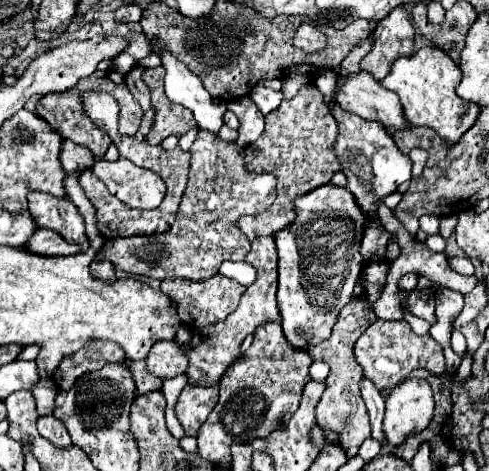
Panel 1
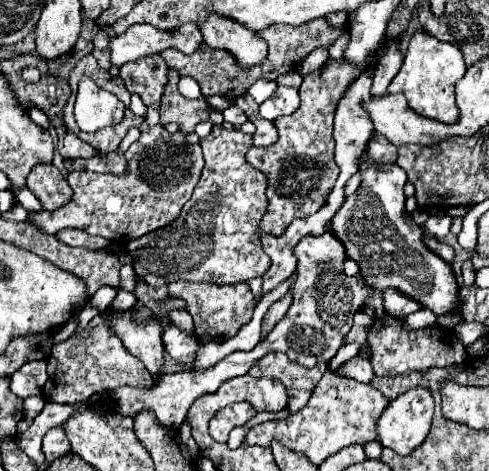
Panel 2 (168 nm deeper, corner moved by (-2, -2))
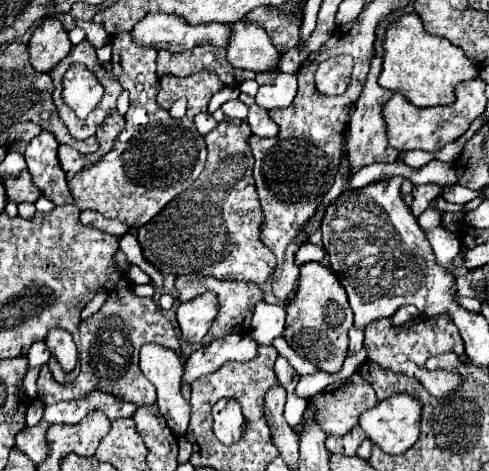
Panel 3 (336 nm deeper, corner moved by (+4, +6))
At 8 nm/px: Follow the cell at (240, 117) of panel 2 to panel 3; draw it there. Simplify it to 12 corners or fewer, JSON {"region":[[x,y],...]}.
{"region":[[240,100],[222,106],[230,120],[244,120],[248,106]]}

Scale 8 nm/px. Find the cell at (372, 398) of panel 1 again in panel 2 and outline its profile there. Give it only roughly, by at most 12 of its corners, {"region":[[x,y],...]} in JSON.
{"region":[[362,358],[344,362],[336,372],[372,382],[374,370]]}

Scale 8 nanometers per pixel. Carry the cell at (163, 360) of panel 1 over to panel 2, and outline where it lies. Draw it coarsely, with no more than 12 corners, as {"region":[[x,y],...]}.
{"region":[[168,326],[164,350],[178,364],[192,364],[198,338]]}

